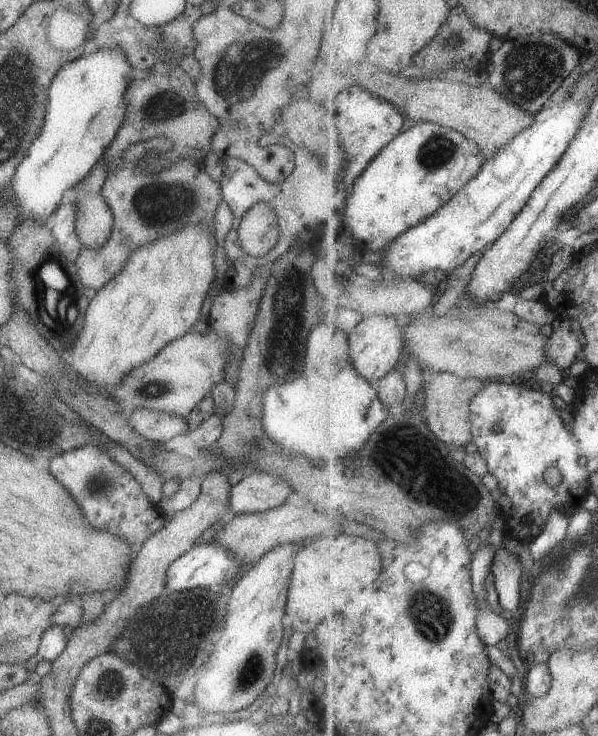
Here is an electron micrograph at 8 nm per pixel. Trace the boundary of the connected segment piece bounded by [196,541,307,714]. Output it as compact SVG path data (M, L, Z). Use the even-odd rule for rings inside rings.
M300 542L300 544L284 544L284 546L274 547L270 552L267 552L263 557L261 557L256 564L251 564L249 569L242 574L240 574L236 584L234 584L231 597L229 603L227 604L227 613L226 613L226 624L224 625L224 629L221 634L214 637L214 650L212 650L212 654L210 654L210 660L208 660L208 670L206 670L206 676L202 676L200 680L198 680L198 686L196 686L196 704L200 706L202 710L206 710L206 712L224 712L224 714L228 714L228 712L236 712L237 710L242 710L242 708L246 708L250 706L258 698L262 696L262 693L266 690L266 686L270 684L274 676L274 670L276 670L276 652L278 652L278 648L280 648L280 642L282 642L282 638L284 638L284 627L282 627L282 617L287 613L287 598L289 593L290 586L290 574L293 571L294 564L294 556L298 554L298 550L300 550L300 546L302 544L306 544L307 542Z

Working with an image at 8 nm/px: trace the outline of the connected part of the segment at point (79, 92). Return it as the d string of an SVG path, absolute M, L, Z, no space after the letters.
M122 47L90 48L73 61L65 62L58 69L49 86L44 126L38 138L31 142L27 157L17 166L13 178L13 198L28 217L44 222L50 221L50 216L72 189L90 174L92 167L105 156L105 149L110 146L122 121L126 118L125 92L129 82L134 80L132 70L134 67Z

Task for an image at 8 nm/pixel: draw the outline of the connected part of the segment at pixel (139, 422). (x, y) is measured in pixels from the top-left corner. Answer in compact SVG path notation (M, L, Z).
M134 409L128 414L129 425L139 435L155 443L186 434L189 424L181 416L150 409Z

